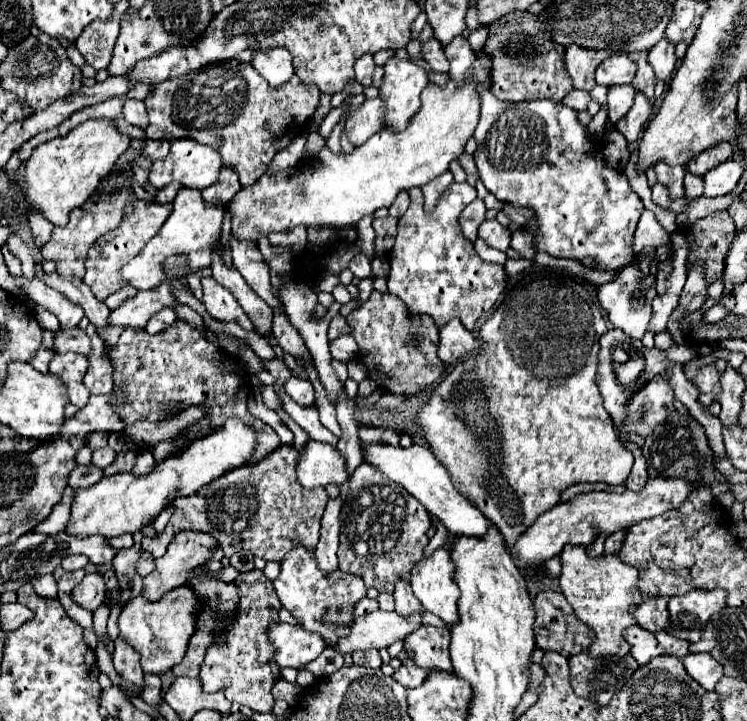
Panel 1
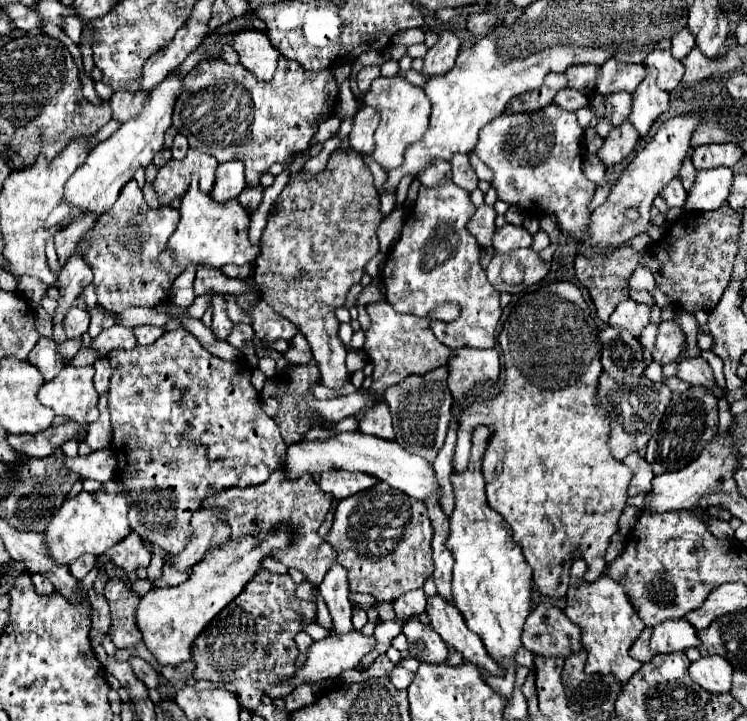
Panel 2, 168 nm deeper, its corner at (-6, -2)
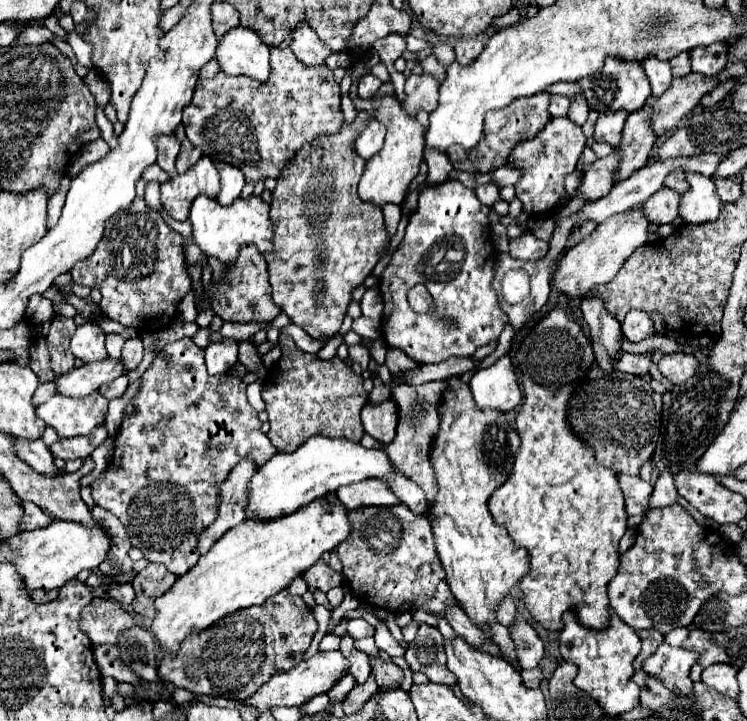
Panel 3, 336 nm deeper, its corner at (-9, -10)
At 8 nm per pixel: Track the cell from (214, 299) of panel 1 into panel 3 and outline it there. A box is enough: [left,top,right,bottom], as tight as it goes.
[205,339,237,375]

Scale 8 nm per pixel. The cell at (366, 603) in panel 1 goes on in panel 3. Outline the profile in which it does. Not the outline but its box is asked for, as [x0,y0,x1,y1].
[349,619,375,639]

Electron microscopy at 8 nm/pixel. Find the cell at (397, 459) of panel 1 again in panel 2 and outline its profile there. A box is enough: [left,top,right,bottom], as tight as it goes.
[284,431,442,501]

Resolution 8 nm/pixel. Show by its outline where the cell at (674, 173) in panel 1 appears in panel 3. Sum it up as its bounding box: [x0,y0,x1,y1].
[641,187,679,225]

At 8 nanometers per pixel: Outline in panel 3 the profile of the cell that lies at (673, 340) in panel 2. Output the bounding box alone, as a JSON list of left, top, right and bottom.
[613,353,651,375]

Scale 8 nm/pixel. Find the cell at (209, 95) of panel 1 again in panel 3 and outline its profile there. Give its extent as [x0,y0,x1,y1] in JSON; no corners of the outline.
[183,46,343,183]

